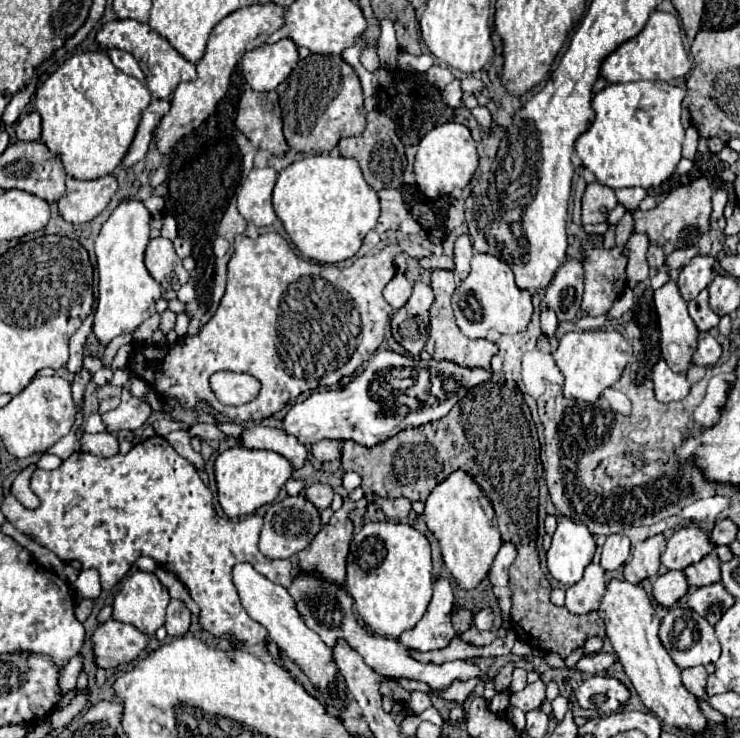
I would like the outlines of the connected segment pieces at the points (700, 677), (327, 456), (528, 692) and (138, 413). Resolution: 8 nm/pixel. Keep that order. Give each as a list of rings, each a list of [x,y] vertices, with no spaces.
[[[689,667],[681,671],[681,681],[689,693],[695,697],[705,697],[705,685],[707,685],[707,673],[705,667]]]
[[[323,439],[323,441],[315,443],[315,445],[311,445],[309,451],[311,451],[313,457],[319,459],[319,461],[333,461],[333,459],[337,459],[339,453],[341,453],[339,441],[329,441],[329,439]]]
[[[539,679],[535,683],[529,683],[523,691],[513,693],[511,695],[511,705],[523,709],[523,711],[531,711],[531,709],[539,709],[539,705],[545,701],[545,683]]]
[[[123,385],[123,395],[121,395],[121,405],[113,411],[107,411],[101,415],[103,423],[107,425],[107,431],[121,431],[129,429],[135,431],[139,429],[147,419],[151,417],[151,407],[147,401],[131,395],[131,385]]]

